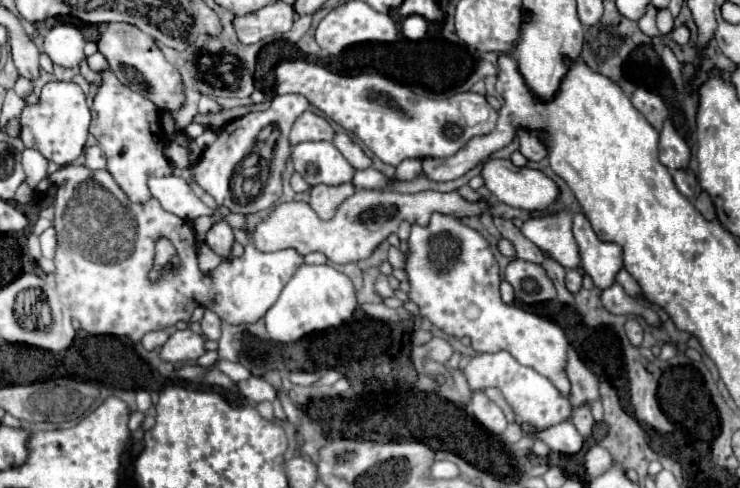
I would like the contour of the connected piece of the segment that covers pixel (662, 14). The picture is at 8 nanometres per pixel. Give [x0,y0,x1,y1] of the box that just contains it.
[656,9,674,35]

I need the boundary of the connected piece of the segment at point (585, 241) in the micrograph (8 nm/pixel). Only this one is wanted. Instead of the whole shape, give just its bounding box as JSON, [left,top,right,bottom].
[574,215,622,289]

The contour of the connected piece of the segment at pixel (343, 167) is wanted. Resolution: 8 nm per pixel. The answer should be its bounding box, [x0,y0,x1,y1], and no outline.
[292,141,354,187]

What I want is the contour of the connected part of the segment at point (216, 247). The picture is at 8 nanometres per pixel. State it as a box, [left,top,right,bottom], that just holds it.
[206,221,234,261]

